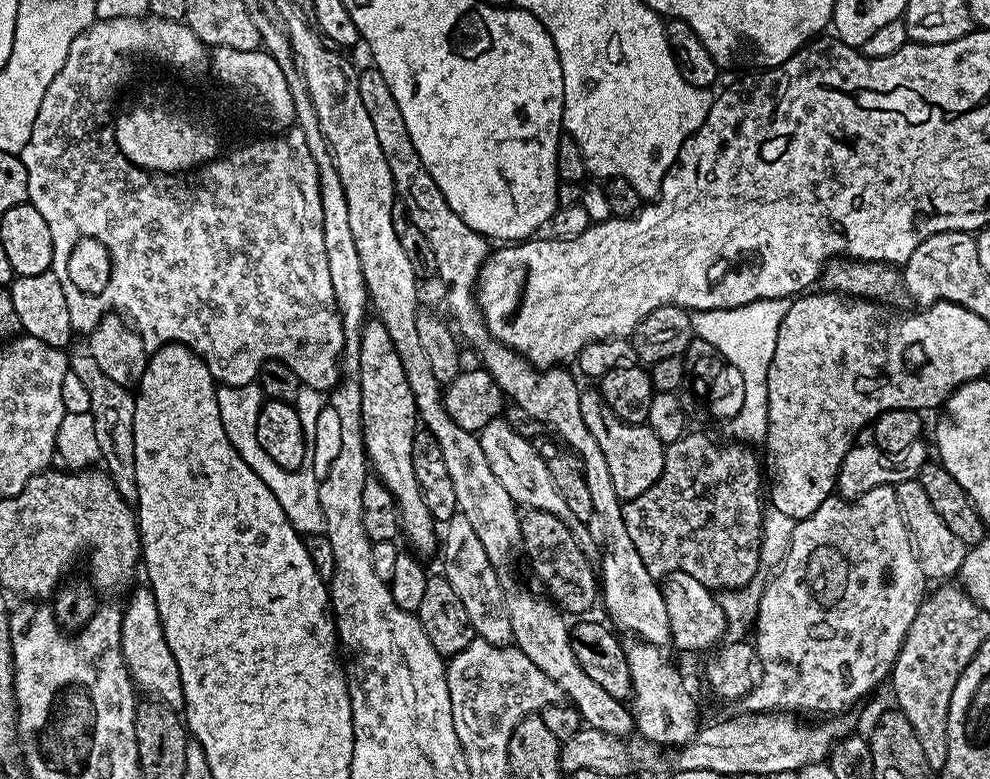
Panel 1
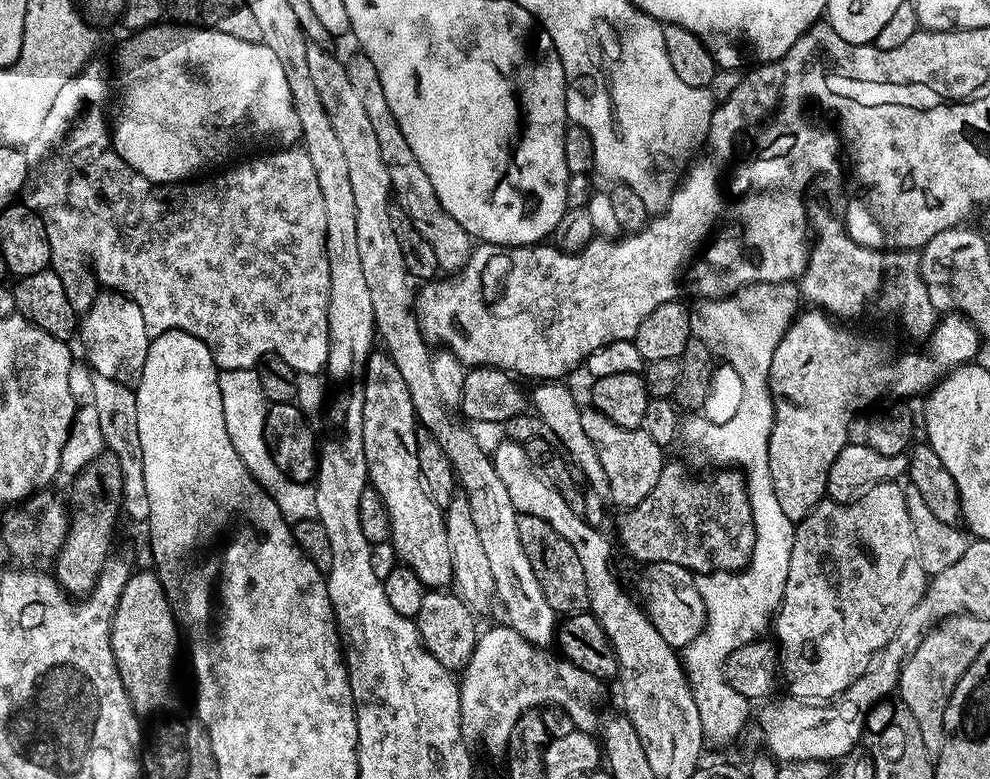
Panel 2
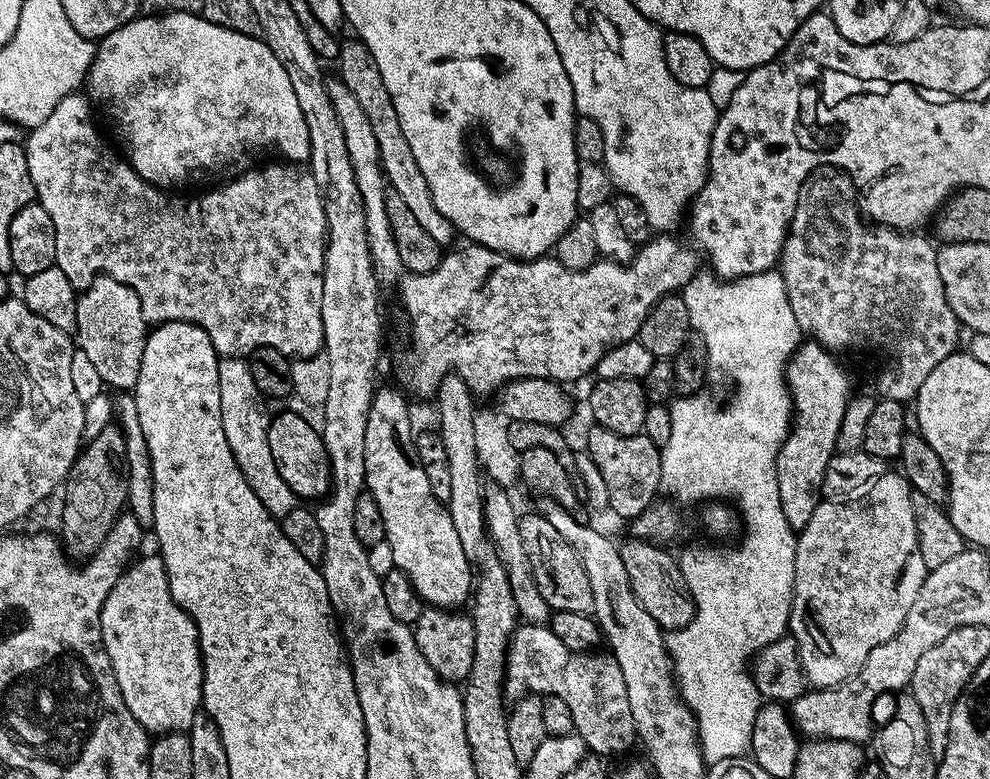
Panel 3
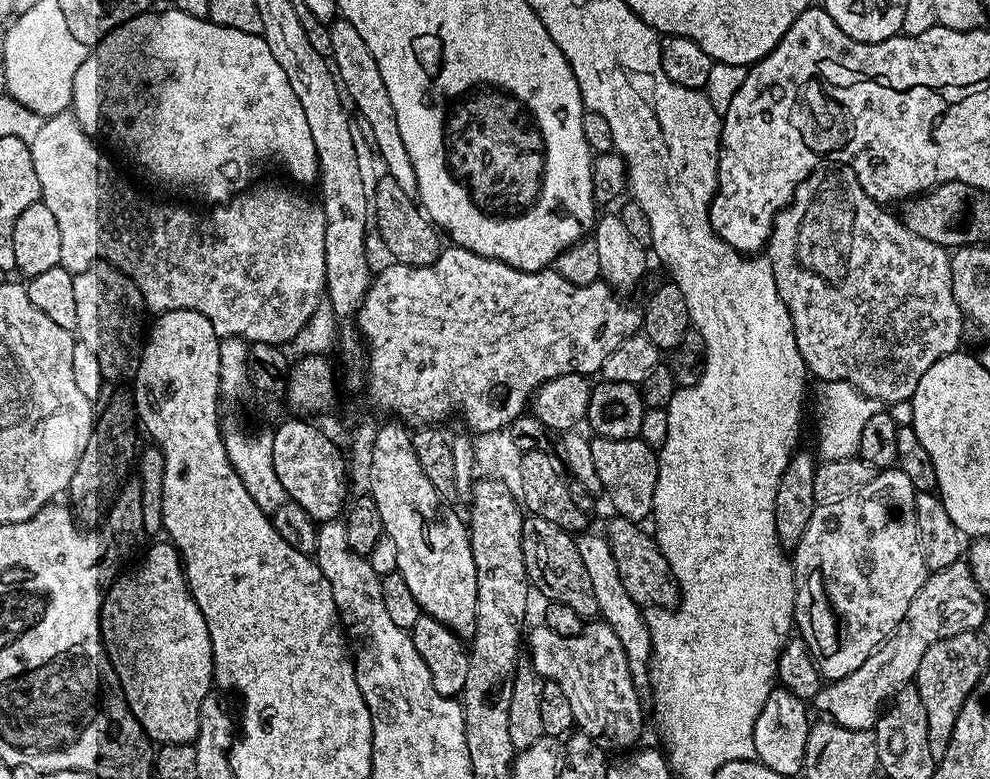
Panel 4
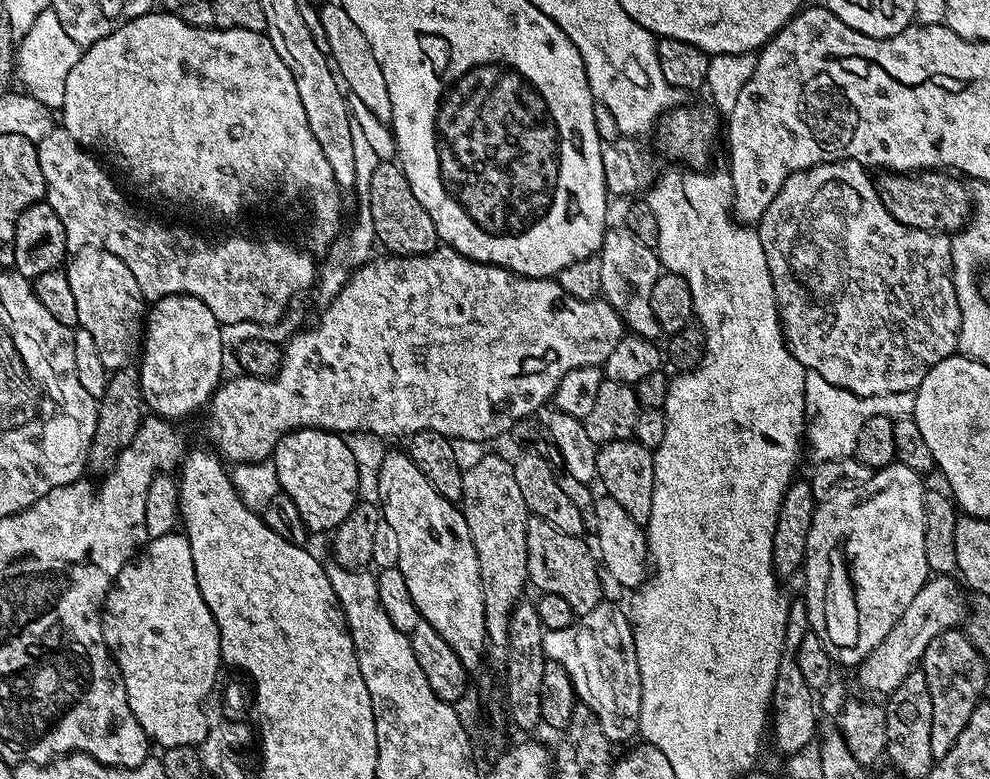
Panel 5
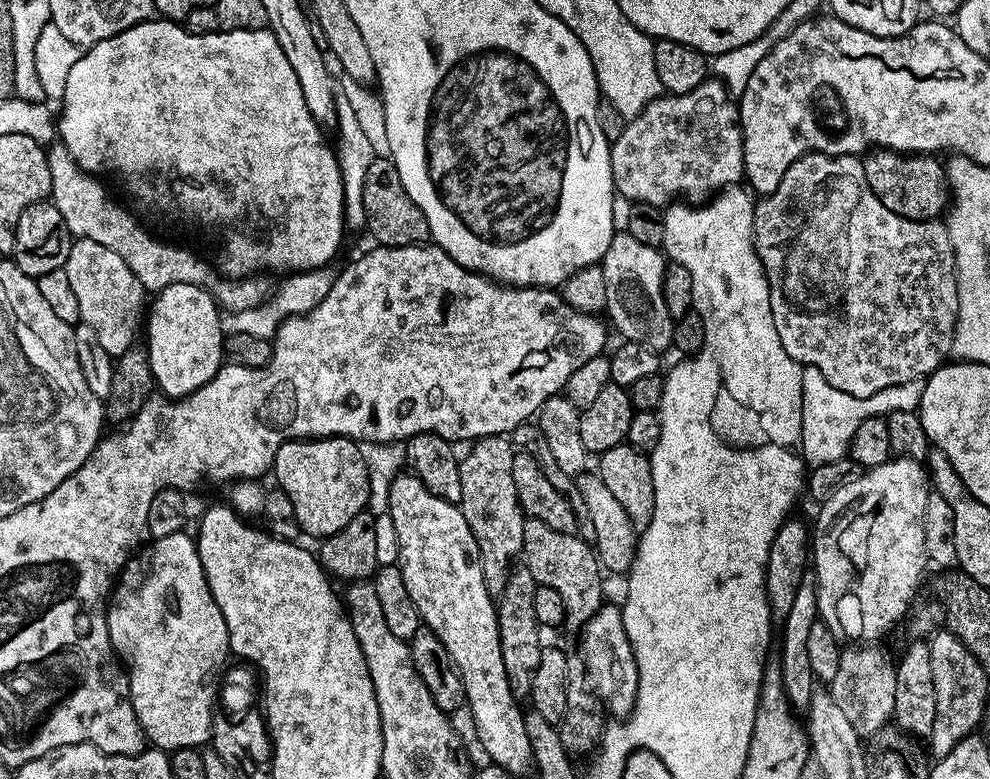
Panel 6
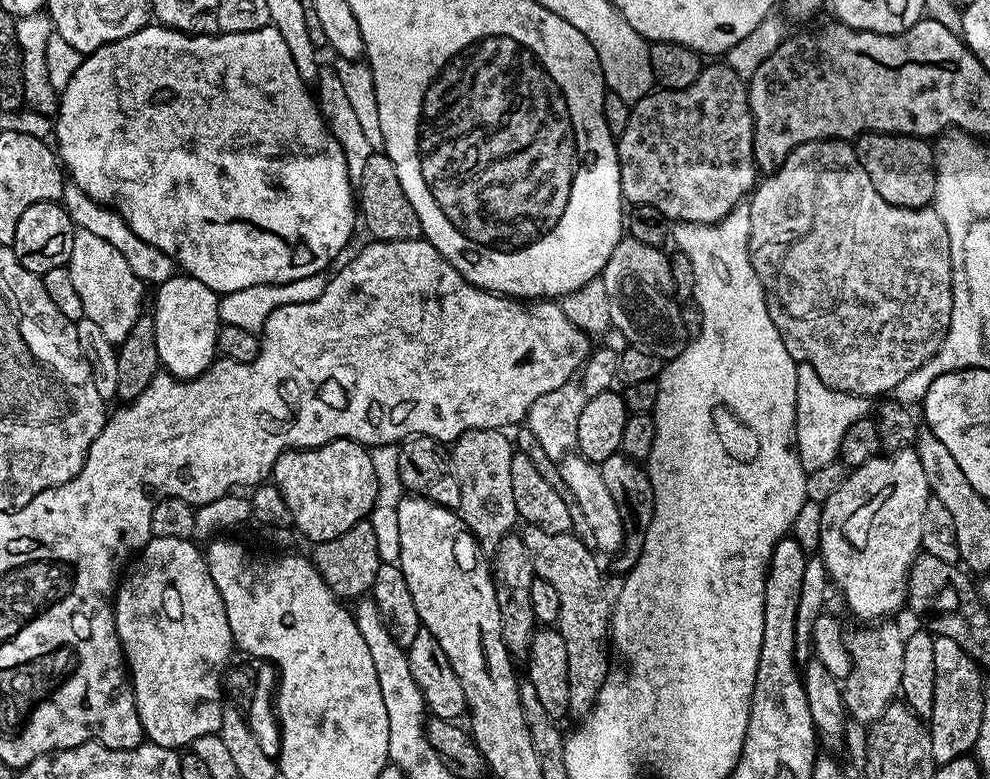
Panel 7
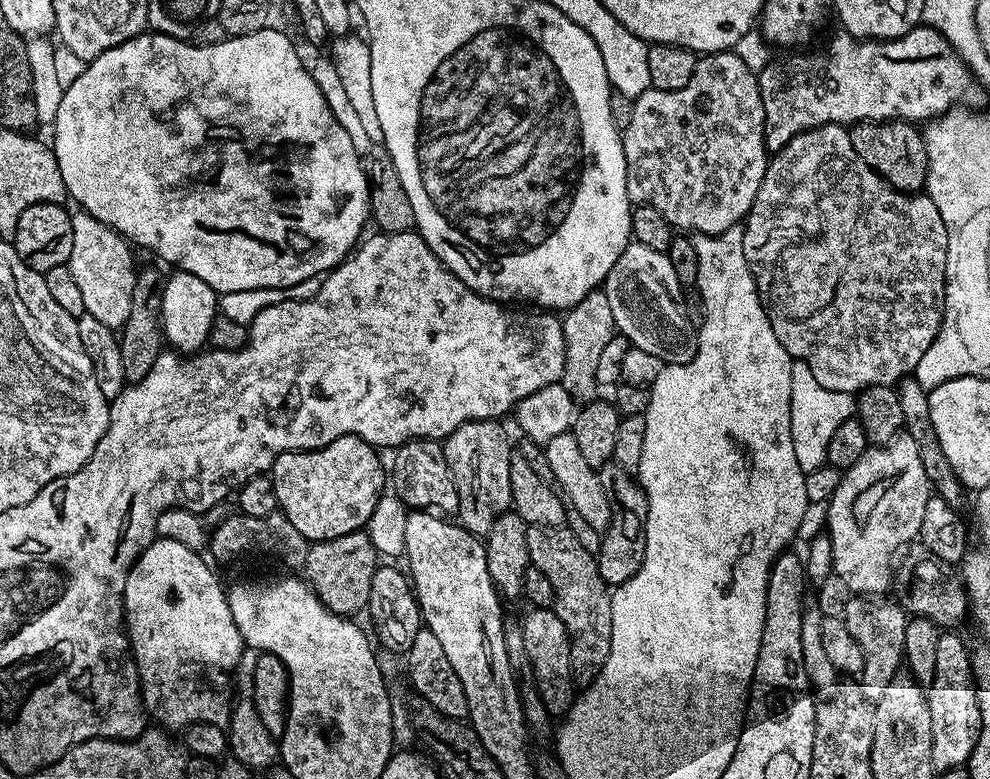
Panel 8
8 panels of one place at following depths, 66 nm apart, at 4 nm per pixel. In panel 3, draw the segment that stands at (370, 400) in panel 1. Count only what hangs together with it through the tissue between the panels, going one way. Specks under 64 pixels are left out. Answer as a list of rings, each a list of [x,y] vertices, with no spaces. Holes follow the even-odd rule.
[[[380,386],[372,394],[372,405],[366,418],[364,443],[366,491],[372,495],[374,502],[378,502],[378,510],[382,510],[384,538],[388,541],[390,550],[394,550],[396,567],[408,575],[414,590],[425,605],[456,610],[461,607],[460,603],[464,599],[464,603],[469,599],[473,591],[474,568],[466,550],[462,550],[462,538],[458,538],[458,530],[454,530],[454,522],[450,522],[445,501],[434,498],[434,490],[430,490],[430,482],[426,482],[426,470],[422,470],[422,462],[418,462],[416,457],[416,436],[414,431],[412,432],[412,420],[408,417],[405,393],[401,392],[396,388]]]

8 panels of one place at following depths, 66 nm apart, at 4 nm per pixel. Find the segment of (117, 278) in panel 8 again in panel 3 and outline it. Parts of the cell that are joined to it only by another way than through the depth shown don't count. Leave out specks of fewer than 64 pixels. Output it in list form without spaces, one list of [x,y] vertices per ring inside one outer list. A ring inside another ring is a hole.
[[[97,275],[77,295],[75,343],[79,351],[90,358],[98,369],[98,378],[109,389],[135,389],[138,382],[138,370],[142,370],[142,350],[146,350],[146,338],[150,325],[142,314],[142,302],[138,294],[113,276]]]

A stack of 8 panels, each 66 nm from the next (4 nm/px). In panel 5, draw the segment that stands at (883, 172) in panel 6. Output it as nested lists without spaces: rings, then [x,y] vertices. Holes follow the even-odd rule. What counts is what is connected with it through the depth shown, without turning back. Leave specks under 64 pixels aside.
[[[947,171],[880,174],[875,177],[874,183],[882,206],[886,206],[888,213],[898,222],[902,222],[902,226],[927,232],[955,234],[965,227],[970,219],[972,198],[969,185]]]

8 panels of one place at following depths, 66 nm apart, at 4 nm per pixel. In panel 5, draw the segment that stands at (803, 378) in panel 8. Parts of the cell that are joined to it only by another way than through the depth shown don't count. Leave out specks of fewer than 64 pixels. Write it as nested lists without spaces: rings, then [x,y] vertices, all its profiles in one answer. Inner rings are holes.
[[[806,370],[803,382],[803,400],[805,413],[804,446],[811,463],[837,461],[838,458],[855,455],[858,433],[869,418],[890,417],[900,419],[910,415],[900,412],[900,404],[880,404],[880,400],[888,400],[888,394],[856,396],[850,391],[842,390],[817,371]]]

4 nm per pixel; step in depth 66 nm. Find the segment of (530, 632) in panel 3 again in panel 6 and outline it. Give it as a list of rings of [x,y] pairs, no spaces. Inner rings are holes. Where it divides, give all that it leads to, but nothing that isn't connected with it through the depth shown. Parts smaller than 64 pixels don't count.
[[[603,603],[599,610],[591,616],[584,627],[581,629],[582,652],[586,655],[584,658],[585,671],[588,673],[589,687],[595,693],[597,699],[608,704],[607,711],[615,715],[615,719],[627,719],[636,705],[638,690],[638,670],[637,660],[634,658],[633,646],[626,634],[624,615],[619,605]]]

